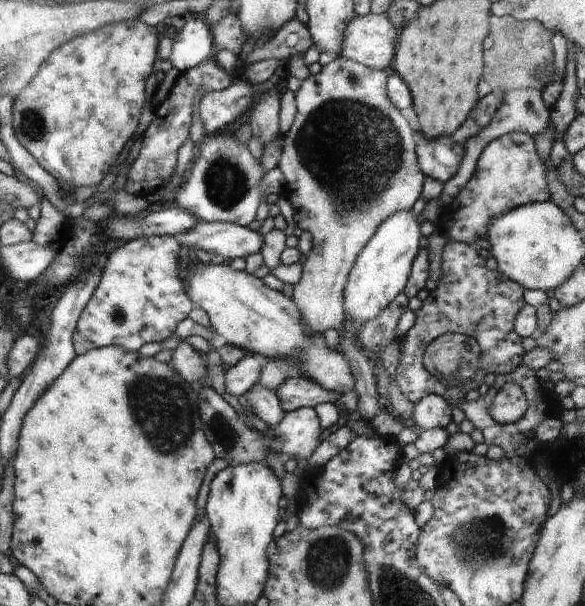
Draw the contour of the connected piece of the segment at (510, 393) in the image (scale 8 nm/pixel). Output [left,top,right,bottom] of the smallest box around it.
[492,382,527,424]

